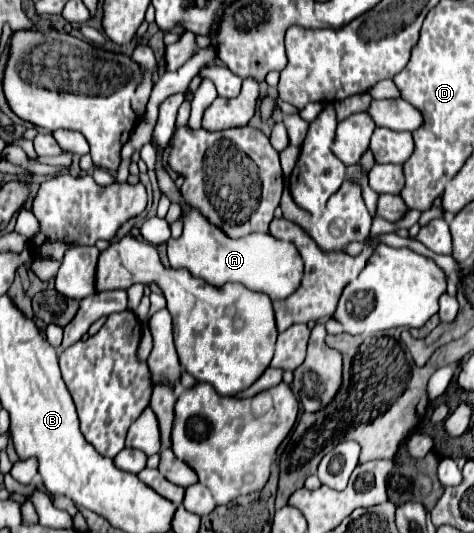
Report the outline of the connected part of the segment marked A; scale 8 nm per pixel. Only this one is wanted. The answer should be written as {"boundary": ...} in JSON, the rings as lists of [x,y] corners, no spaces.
{"boundary":[[[192,208],[184,212],[182,236],[178,240],[168,240],[168,260],[172,268],[184,268],[192,276],[198,276],[212,286],[238,282],[250,290],[268,294],[272,300],[290,296],[298,288],[304,270],[304,262],[294,244],[280,242],[270,234],[248,234],[232,240]]]}

